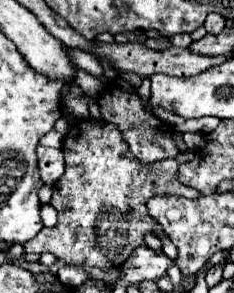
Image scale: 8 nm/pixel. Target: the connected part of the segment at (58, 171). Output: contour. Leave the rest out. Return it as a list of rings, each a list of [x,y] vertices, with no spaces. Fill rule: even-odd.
[[[37,147],[37,159],[39,159],[39,173],[41,173],[41,181],[45,185],[53,185],[65,171],[65,163],[63,163],[63,151],[61,149],[53,149],[53,147]]]

